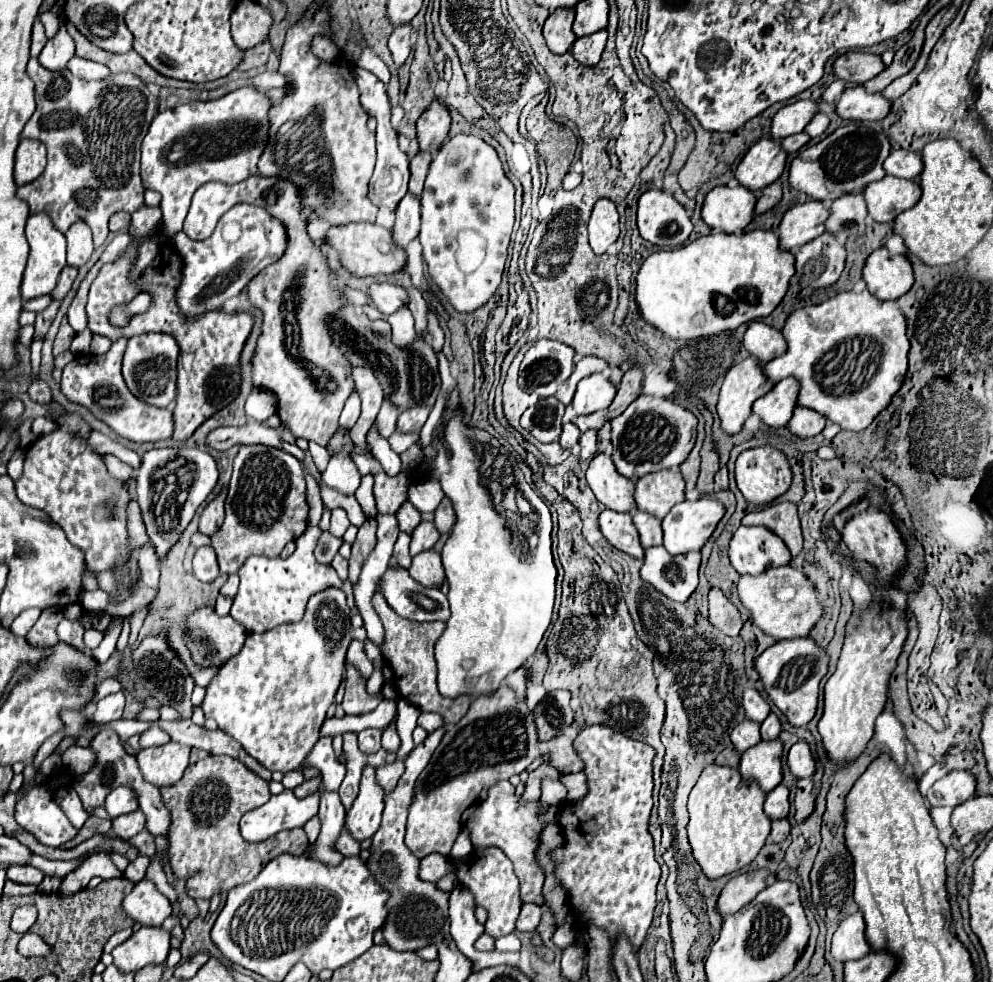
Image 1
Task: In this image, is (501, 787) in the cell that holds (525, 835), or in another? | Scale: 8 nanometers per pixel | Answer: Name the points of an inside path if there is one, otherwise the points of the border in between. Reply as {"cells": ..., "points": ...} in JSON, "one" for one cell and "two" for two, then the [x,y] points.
{"cells":"one","points":[[521,836]]}

